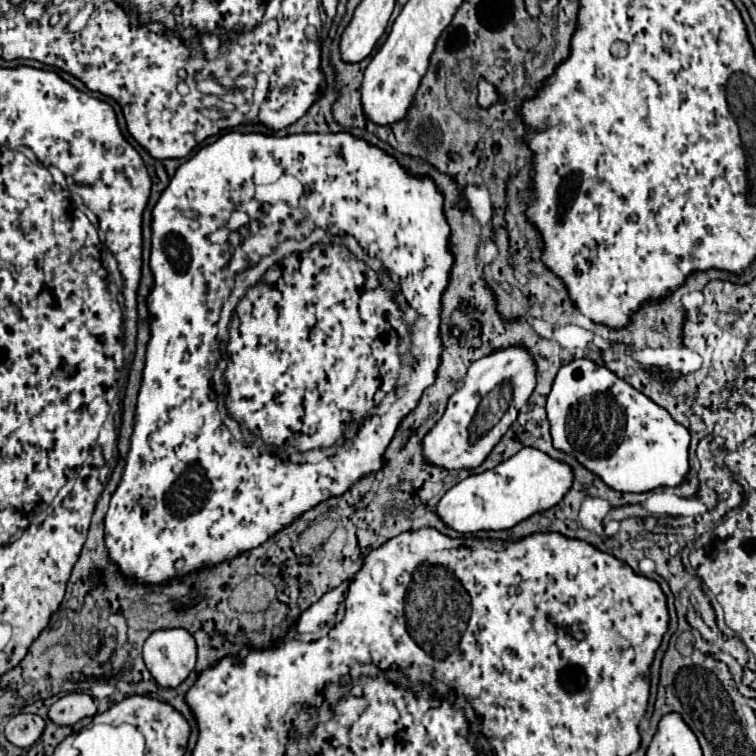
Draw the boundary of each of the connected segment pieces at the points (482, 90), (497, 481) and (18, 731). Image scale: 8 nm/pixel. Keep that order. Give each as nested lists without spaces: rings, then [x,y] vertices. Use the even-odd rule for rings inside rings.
[[[480,77],[480,81],[478,81],[478,105],[482,109],[490,109],[498,99],[500,99],[500,95],[498,95],[496,87],[490,81],[486,81],[484,77]]]
[[[532,447],[520,449],[508,461],[502,461],[490,471],[470,475],[454,485],[438,503],[436,511],[442,521],[458,533],[474,533],[480,529],[510,529],[528,519],[536,511],[546,511],[556,505],[572,487],[572,469],[560,461],[550,459],[546,453]]]
[[[18,713],[6,725],[6,739],[16,747],[30,747],[44,731],[44,719],[32,713]]]

